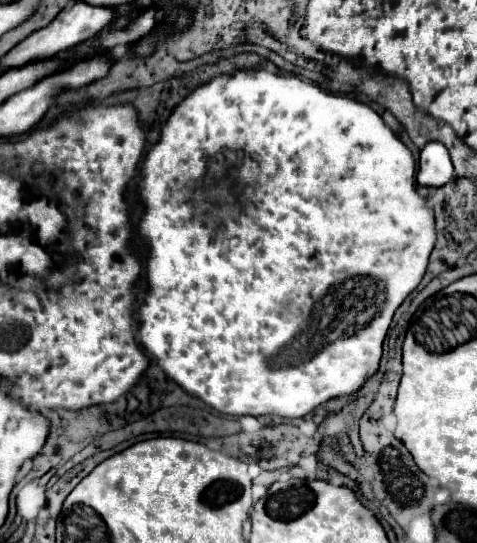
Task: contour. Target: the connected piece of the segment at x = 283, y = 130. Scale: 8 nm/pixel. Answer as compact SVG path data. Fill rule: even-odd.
M240 70L218 76L210 84L196 88L170 114L162 128L160 142L152 146L142 166L140 196L146 206L146 214L140 222L140 238L146 250L150 250L146 254L150 294L146 304L140 308L140 344L178 386L228 416L278 414L284 418L300 418L334 396L356 392L366 378L378 370L382 342L392 316L404 298L420 284L434 248L434 214L430 214L426 198L416 192L414 172L416 166L410 150L372 108L338 94L328 94L312 82L304 82L296 76L276 76L266 70ZM226 170L240 180L238 198L244 204L244 212L236 220L224 218L220 224L210 228L204 220L204 212L196 208L202 200L196 184L210 174L226 174Z

